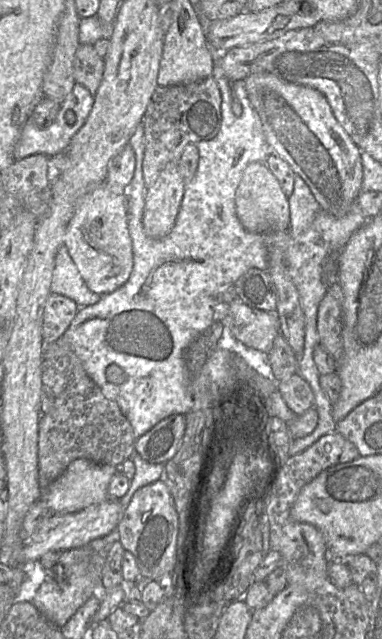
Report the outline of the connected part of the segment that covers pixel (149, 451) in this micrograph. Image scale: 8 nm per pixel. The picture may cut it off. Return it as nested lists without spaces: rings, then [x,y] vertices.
[[[172,414],[137,438],[134,451],[145,461],[165,464],[177,452],[186,428],[186,414]]]

